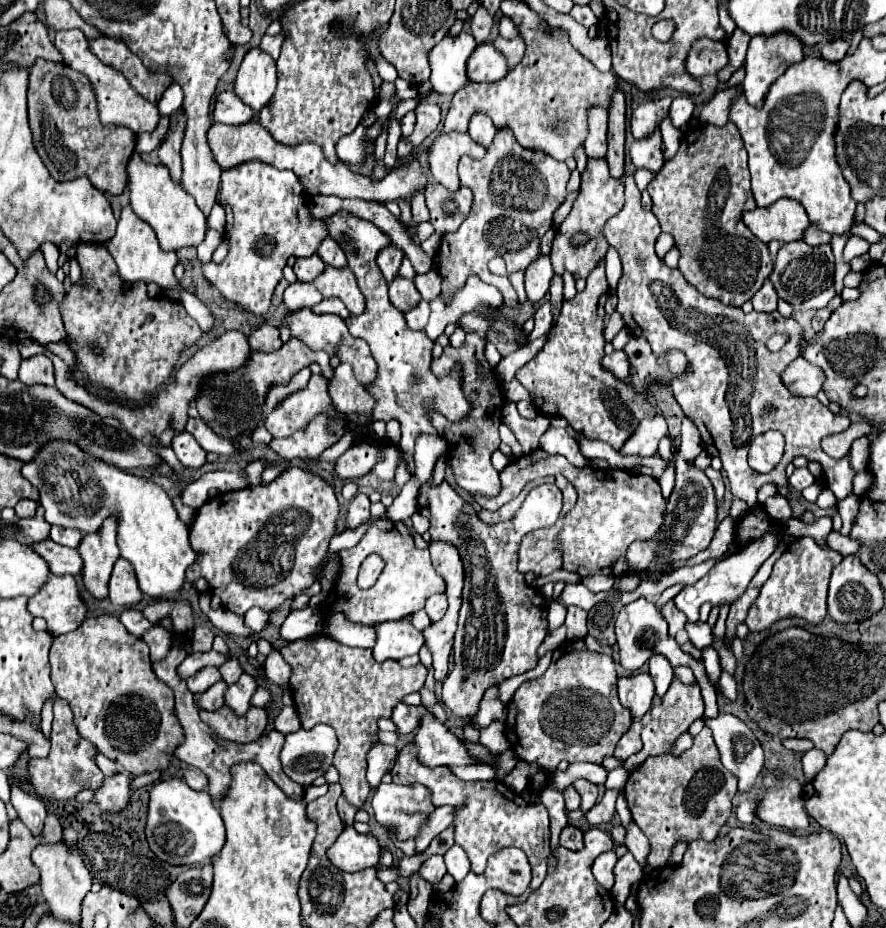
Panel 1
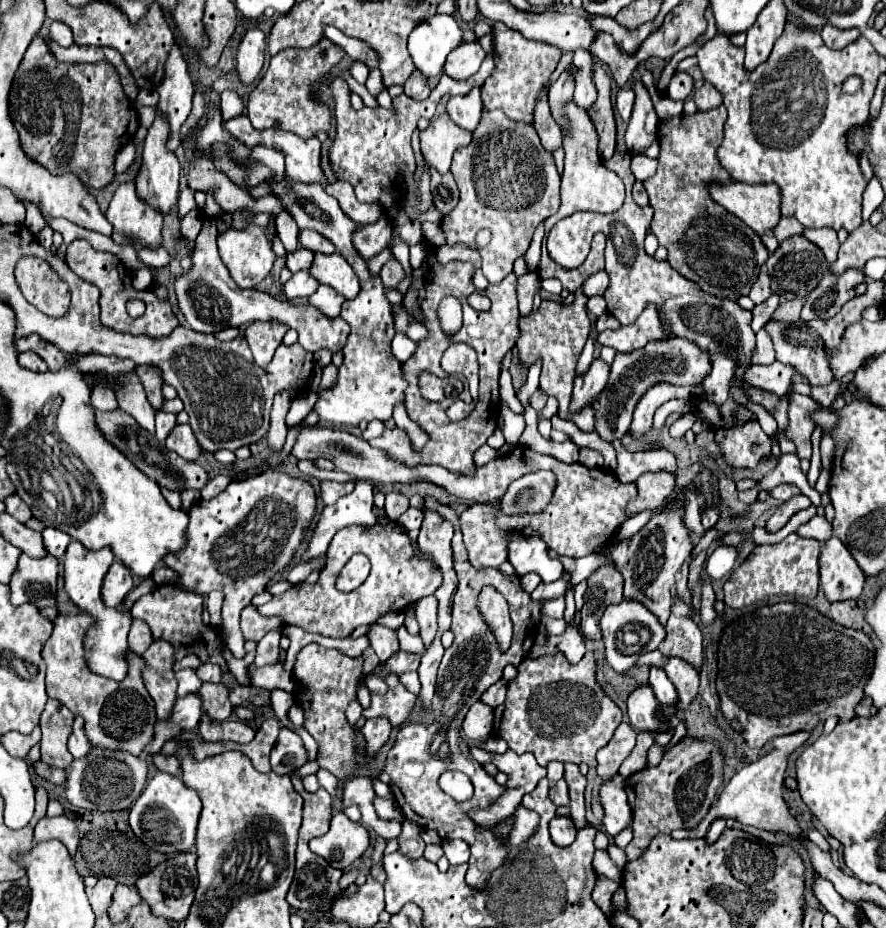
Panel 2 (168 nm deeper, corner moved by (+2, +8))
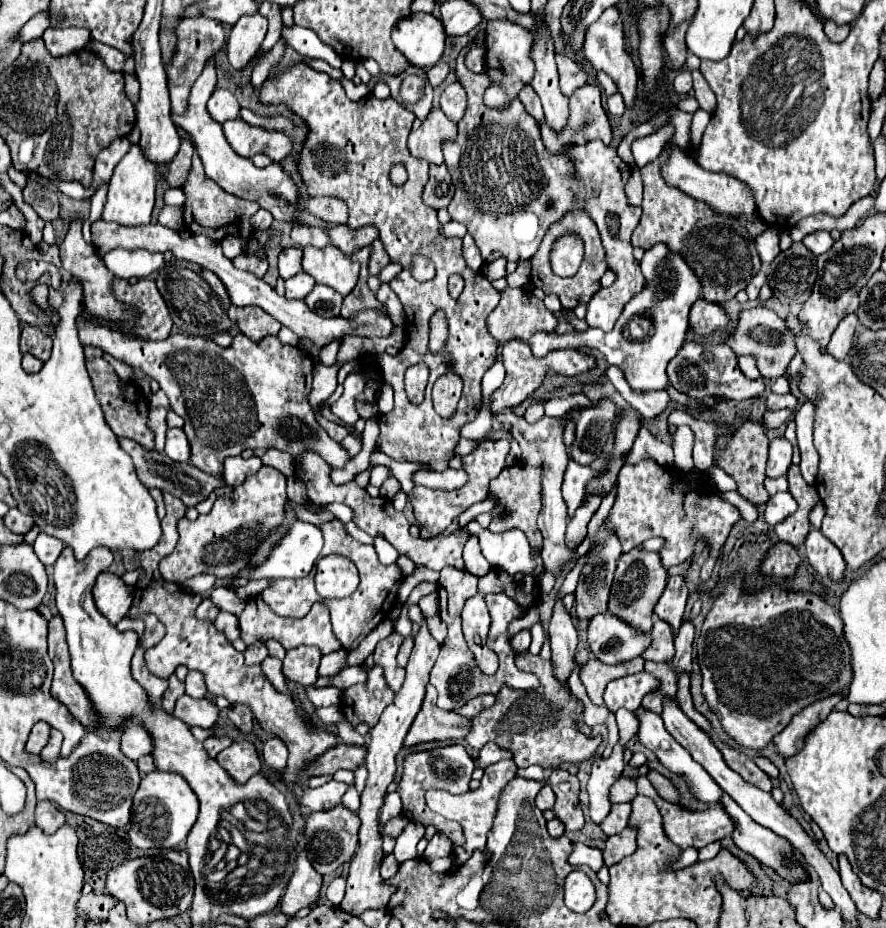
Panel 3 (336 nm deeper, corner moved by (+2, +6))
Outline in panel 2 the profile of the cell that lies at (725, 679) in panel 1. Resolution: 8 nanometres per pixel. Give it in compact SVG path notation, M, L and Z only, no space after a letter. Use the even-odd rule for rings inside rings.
M669 617L665 625L667 637L661 643L661 653L667 657L681 657L691 663L695 669L703 667L703 645L701 645L701 631L689 617Z

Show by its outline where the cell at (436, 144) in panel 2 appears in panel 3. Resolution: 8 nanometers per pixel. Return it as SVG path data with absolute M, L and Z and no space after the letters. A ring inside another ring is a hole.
M431 109L421 127L409 133L407 147L413 157L421 157L437 165L443 163L441 141L451 139L453 135L457 135L457 125L449 121L441 109Z

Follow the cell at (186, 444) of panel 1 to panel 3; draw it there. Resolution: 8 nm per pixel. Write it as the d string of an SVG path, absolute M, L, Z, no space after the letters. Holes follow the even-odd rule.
M167 429L165 453L169 459L173 459L177 463L189 461L189 441L187 441L183 429Z

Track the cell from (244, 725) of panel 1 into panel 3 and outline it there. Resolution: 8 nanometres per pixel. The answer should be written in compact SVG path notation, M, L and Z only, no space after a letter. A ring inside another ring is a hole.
M209 737L203 741L203 747L205 751L209 753L209 757L217 757L219 751L223 751L225 747L229 747L233 741L227 739L227 737Z

